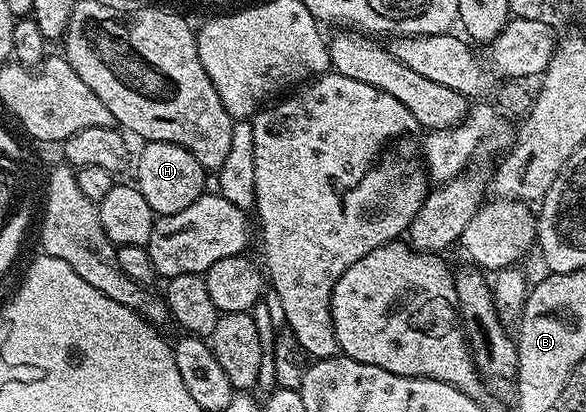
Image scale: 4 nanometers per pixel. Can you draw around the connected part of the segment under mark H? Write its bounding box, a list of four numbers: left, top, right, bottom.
[135,142,207,215]

